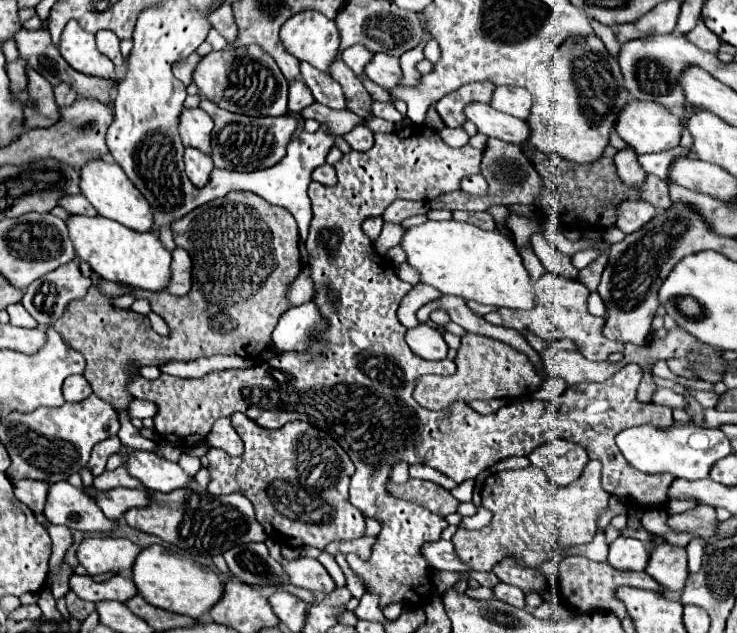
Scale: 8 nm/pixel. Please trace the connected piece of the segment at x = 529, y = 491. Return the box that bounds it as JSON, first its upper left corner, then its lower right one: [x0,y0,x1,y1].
[454,461,610,571]

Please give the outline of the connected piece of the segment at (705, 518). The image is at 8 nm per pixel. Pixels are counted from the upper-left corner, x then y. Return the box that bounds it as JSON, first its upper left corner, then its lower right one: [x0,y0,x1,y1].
[668,505,716,537]

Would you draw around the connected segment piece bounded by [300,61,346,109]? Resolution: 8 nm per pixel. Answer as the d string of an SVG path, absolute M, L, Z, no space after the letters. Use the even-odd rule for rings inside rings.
M302 61L300 63L300 77L310 87L312 95L318 103L332 107L332 109L344 109L346 107L342 87L338 85L338 81L332 79L330 73L322 73L318 69L312 69L312 65Z

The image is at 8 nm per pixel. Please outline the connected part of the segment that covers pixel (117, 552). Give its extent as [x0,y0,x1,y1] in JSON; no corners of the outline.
[76,537,140,575]

